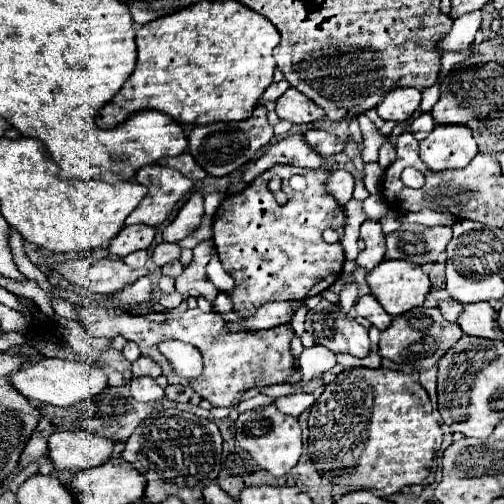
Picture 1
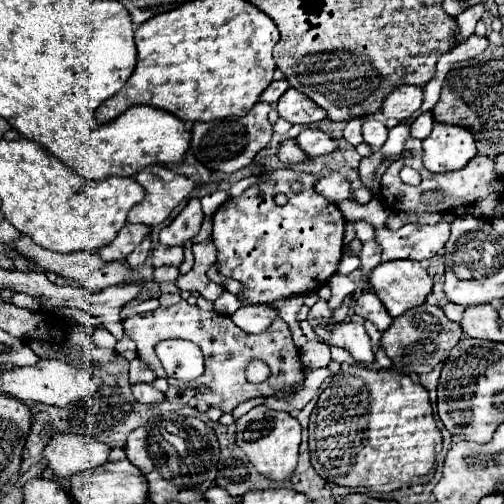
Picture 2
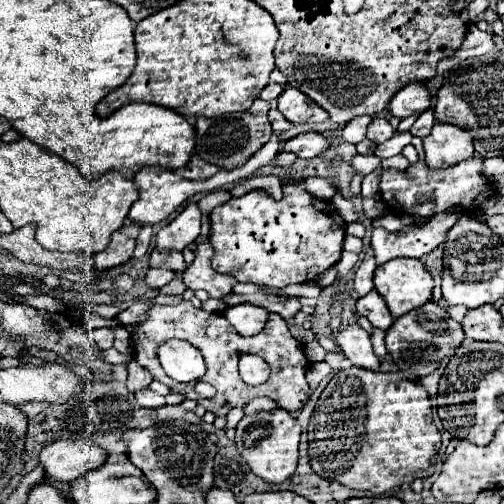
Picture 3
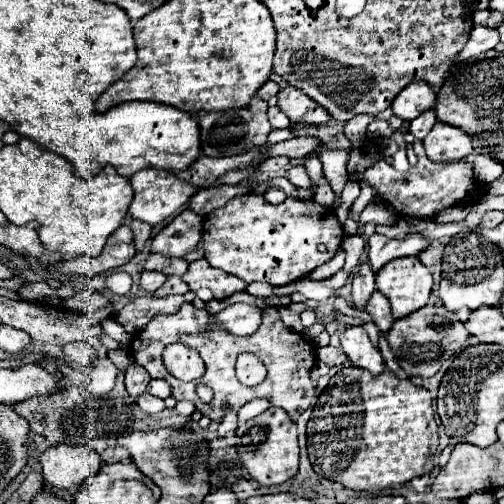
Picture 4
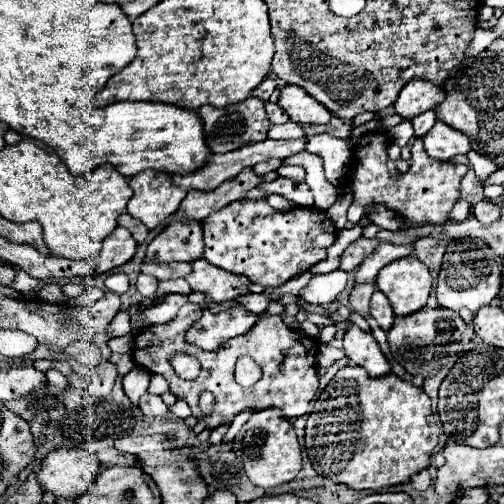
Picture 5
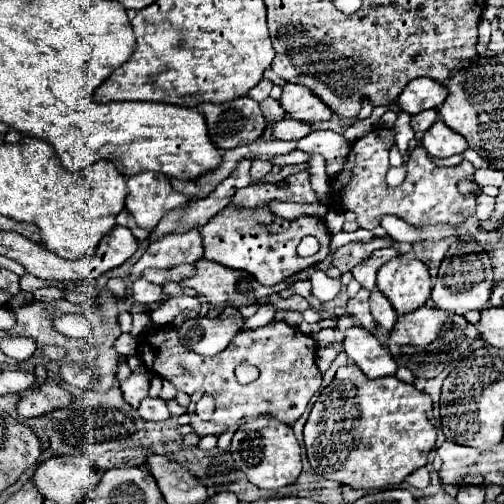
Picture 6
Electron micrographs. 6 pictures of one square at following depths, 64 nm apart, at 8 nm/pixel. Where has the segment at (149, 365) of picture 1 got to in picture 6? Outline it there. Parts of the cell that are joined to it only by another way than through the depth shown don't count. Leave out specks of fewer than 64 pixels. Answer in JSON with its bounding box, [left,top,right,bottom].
[120,374,150,408]

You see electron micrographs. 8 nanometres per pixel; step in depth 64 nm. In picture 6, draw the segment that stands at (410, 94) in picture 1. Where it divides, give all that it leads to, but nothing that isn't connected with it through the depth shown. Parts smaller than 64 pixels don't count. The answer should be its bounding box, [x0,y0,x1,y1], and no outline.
[398,78,448,114]

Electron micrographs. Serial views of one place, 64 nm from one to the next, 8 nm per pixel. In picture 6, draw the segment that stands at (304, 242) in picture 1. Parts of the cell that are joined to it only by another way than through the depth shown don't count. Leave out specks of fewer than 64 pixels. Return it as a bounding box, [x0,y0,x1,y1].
[200,206,330,286]

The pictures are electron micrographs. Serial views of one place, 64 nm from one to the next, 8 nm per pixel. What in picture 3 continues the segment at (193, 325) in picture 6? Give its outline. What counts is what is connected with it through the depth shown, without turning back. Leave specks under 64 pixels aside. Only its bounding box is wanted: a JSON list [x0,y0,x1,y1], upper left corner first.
[224,304,268,336]

